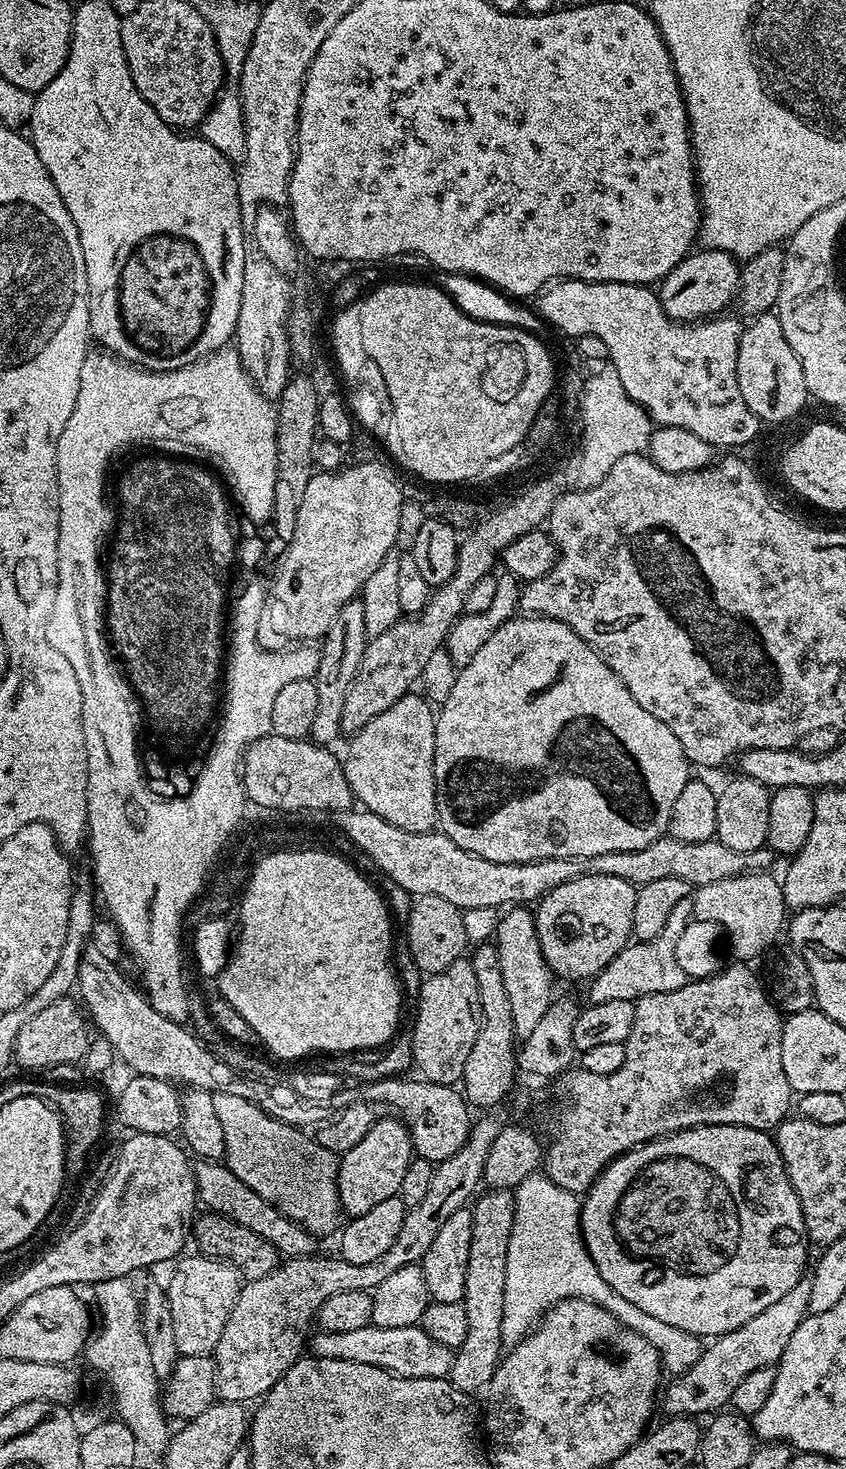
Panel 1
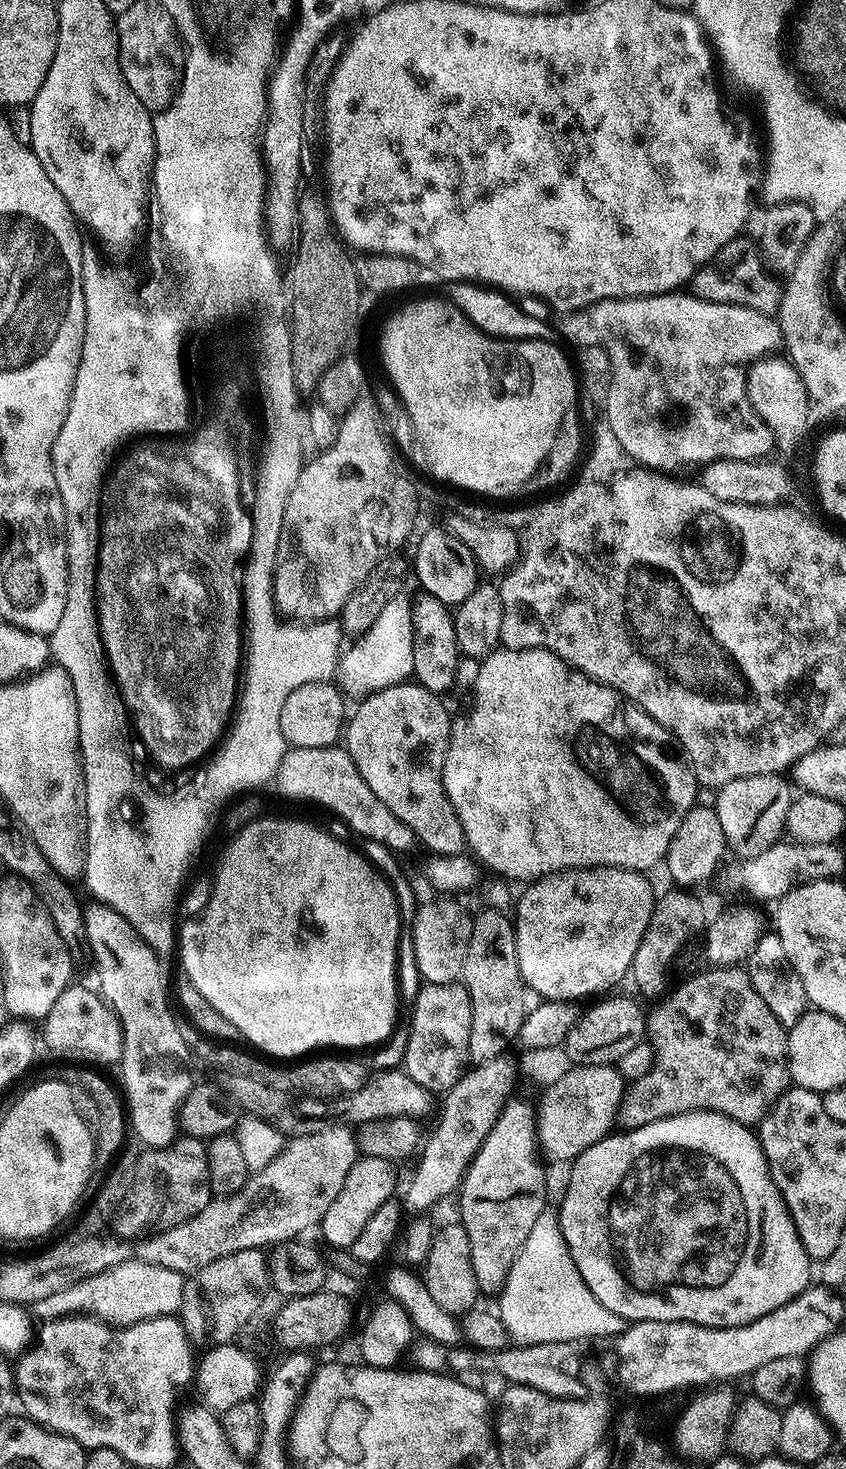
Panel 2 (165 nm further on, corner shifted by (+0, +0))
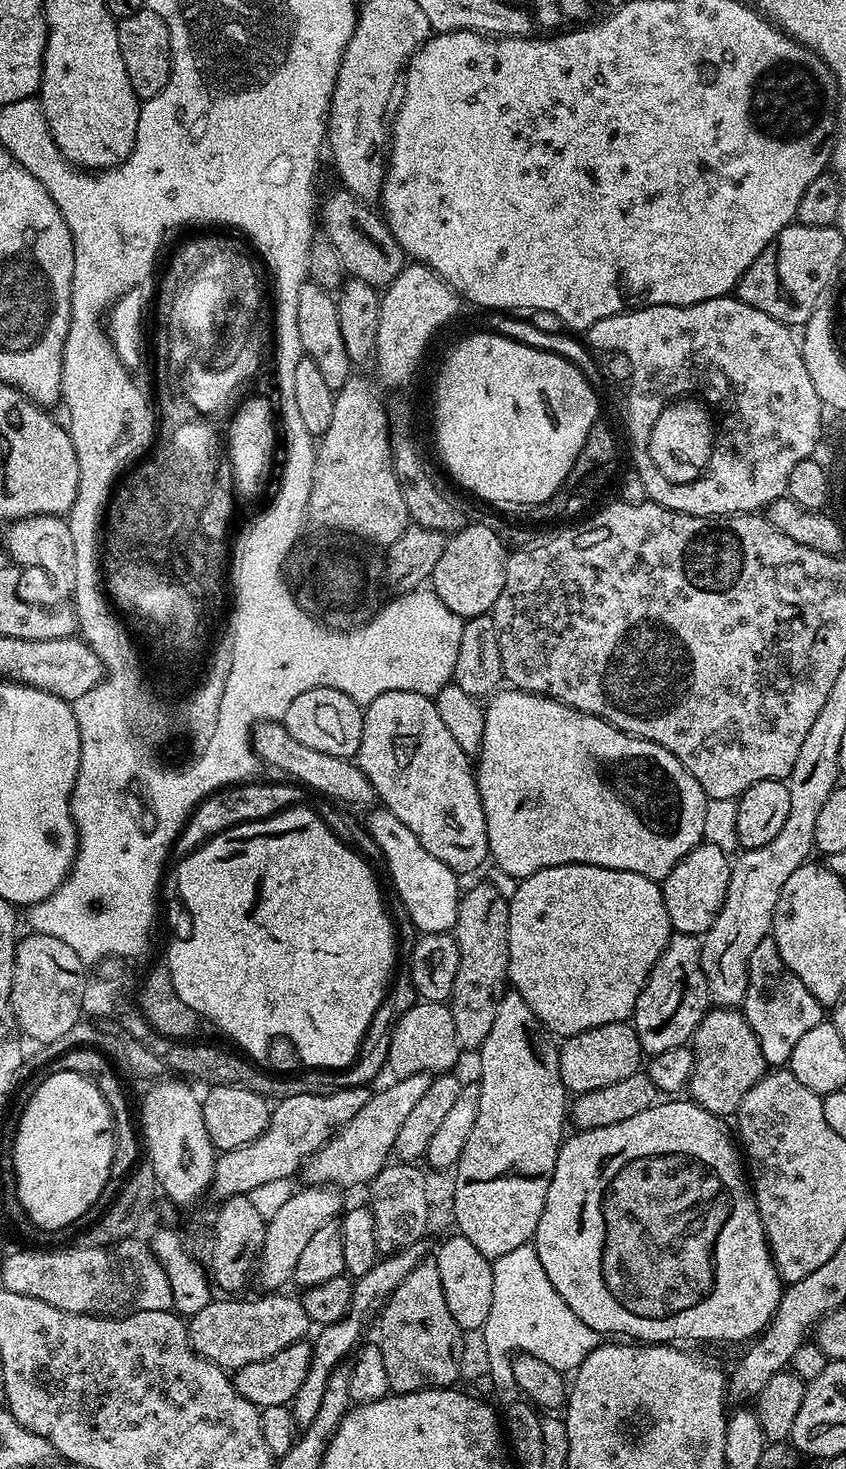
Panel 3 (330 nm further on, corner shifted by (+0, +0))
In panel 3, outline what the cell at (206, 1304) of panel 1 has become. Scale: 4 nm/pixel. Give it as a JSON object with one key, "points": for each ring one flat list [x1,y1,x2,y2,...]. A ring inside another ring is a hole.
{"points":[[304,1186,301,1189,301,1192,300,1189,293,1191,292,1196,286,1198,286,1203,278,1209,278,1214,267,1217,266,1238,258,1257,258,1280,260,1276,260,1284,264,1287,261,1289,283,1289,280,1287,292,1280,298,1258,310,1243,311,1236,321,1226,326,1226,326,1222,336,1220,345,1207,344,1200,340,1197,343,1195,335,1187]]}

